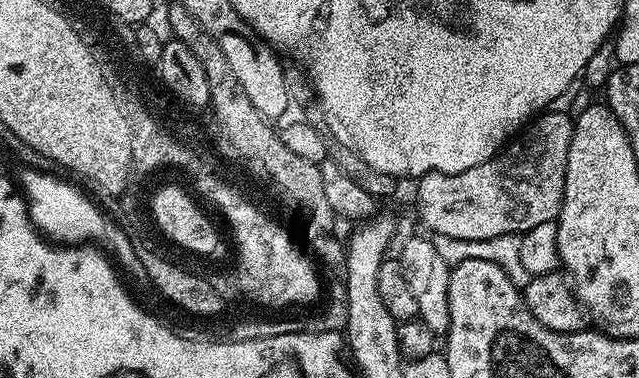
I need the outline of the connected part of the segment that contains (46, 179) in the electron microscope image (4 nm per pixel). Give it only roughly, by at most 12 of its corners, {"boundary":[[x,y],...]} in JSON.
{"boundary":[[30,166],[17,182],[31,223],[69,246],[111,244],[136,271],[126,234],[86,193]]}

